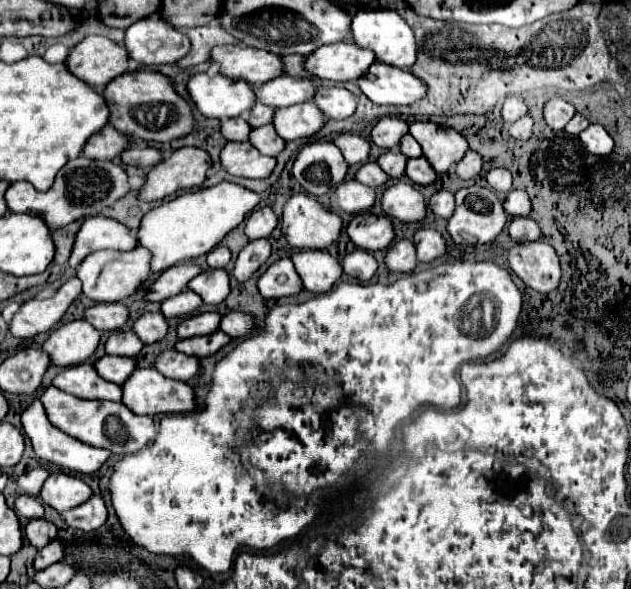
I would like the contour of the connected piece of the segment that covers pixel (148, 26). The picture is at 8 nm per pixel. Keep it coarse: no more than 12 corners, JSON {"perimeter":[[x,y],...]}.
{"perimeter":[[161,16],[129,26],[133,64],[173,64],[189,38]]}

